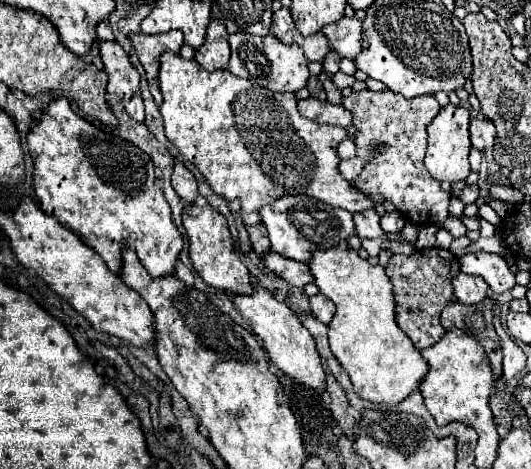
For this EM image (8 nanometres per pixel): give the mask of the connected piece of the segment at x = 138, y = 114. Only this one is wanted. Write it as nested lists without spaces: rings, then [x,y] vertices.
[[[136,92],[136,96],[126,104],[126,112],[128,112],[128,116],[132,116],[134,120],[144,122],[144,104],[142,104],[140,92]]]

